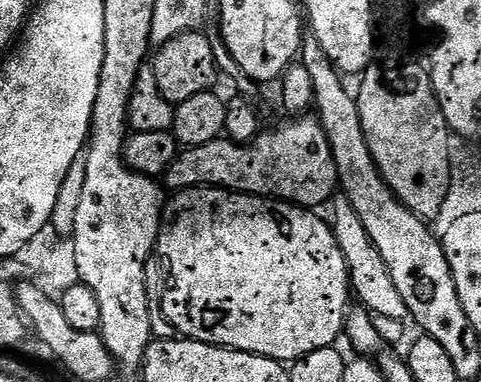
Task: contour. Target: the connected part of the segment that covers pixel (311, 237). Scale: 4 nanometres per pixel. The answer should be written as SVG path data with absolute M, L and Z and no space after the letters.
M196 186L194 190L180 190L174 195L175 198L166 203L163 208L163 222L159 225L159 241L157 243L157 257L165 267L165 285L163 287L163 311L168 320L173 324L173 328L184 338L190 338L192 342L204 342L210 346L225 346L228 350L240 350L241 352L249 352L250 354L260 354L266 358L271 358L275 362L290 364L299 358L309 356L309 352L317 352L317 348L329 348L338 343L338 338L342 339L345 334L347 324L347 316L349 307L353 302L353 293L351 289L350 269L347 267L346 257L341 248L338 246L337 236L332 230L332 223L326 218L318 218L318 213L312 212L310 209L295 206L292 202L284 202L273 198L260 198L253 194L241 194L233 190L225 190L222 188L212 188L209 186Z

